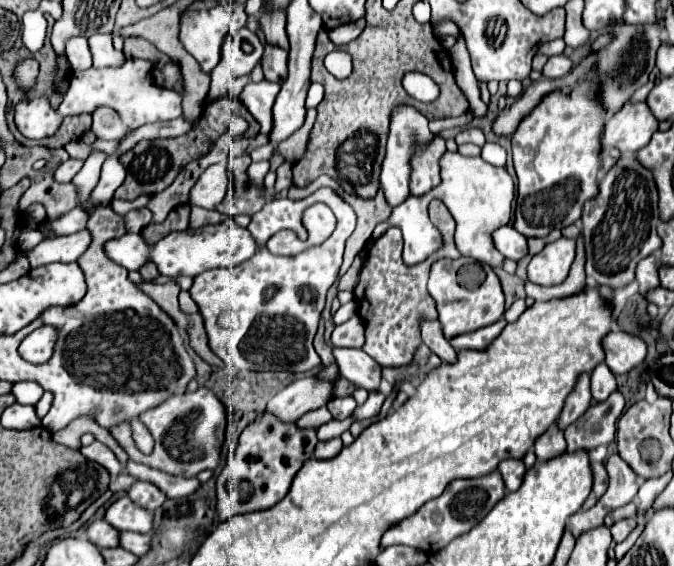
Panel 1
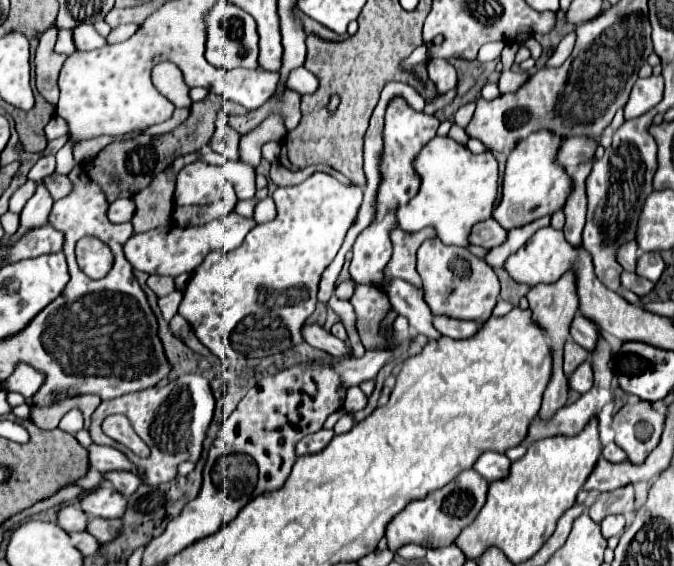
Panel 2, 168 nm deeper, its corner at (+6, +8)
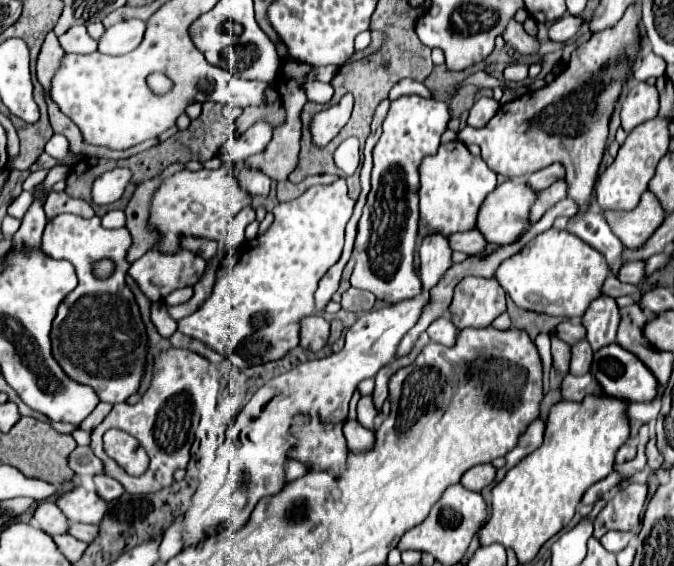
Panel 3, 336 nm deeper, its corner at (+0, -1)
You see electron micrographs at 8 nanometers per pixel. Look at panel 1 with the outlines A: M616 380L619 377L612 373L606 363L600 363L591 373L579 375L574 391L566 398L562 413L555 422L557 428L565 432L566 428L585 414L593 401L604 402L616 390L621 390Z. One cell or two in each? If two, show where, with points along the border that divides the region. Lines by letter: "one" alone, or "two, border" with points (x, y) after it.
A: two, border (589, 373), (590, 392), (593, 400)

